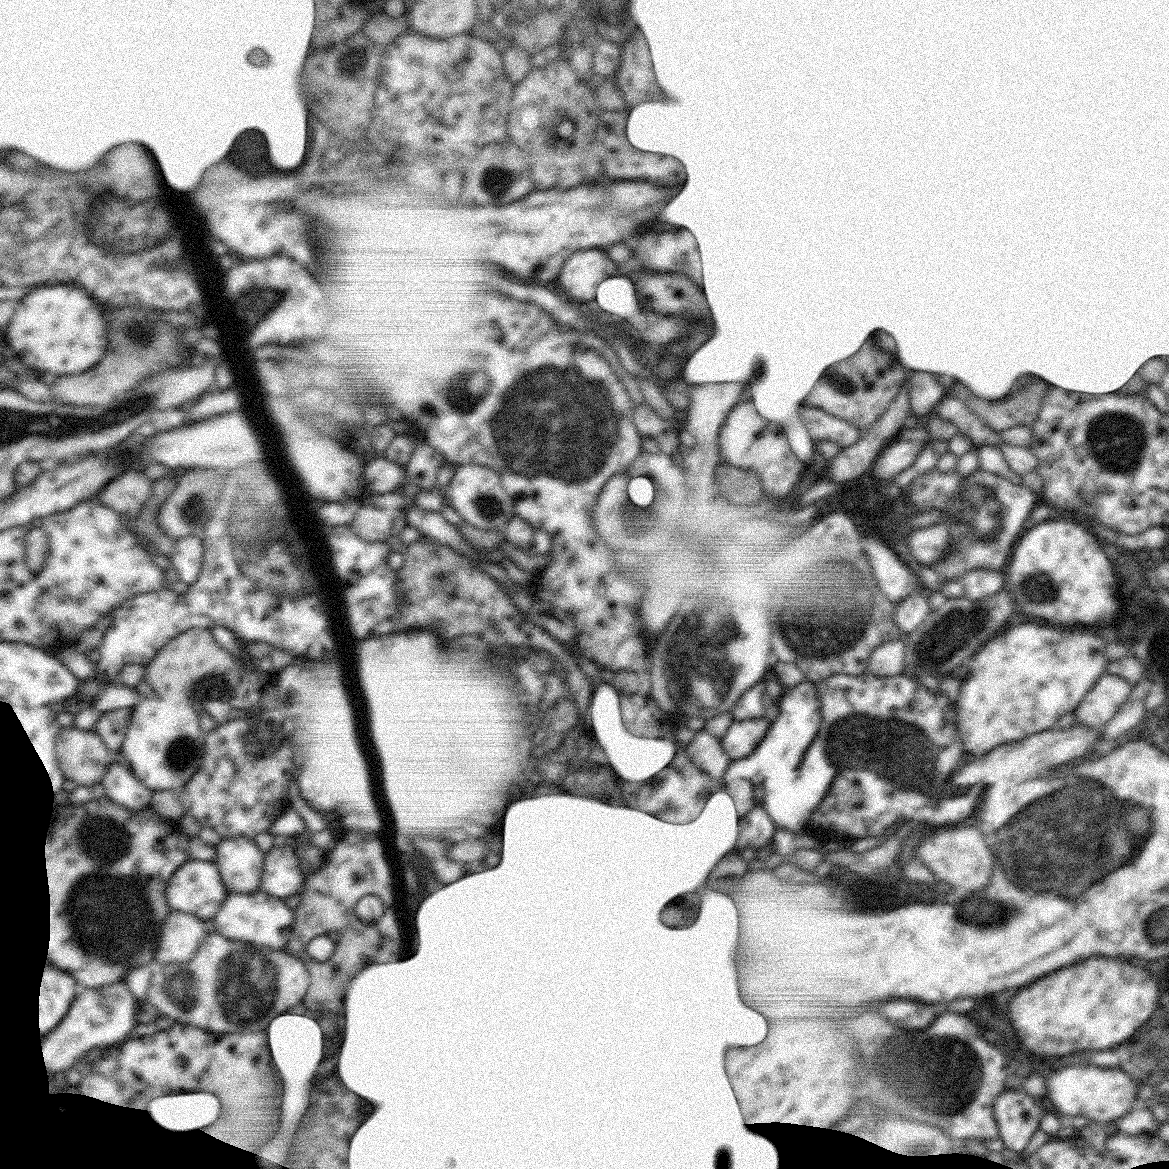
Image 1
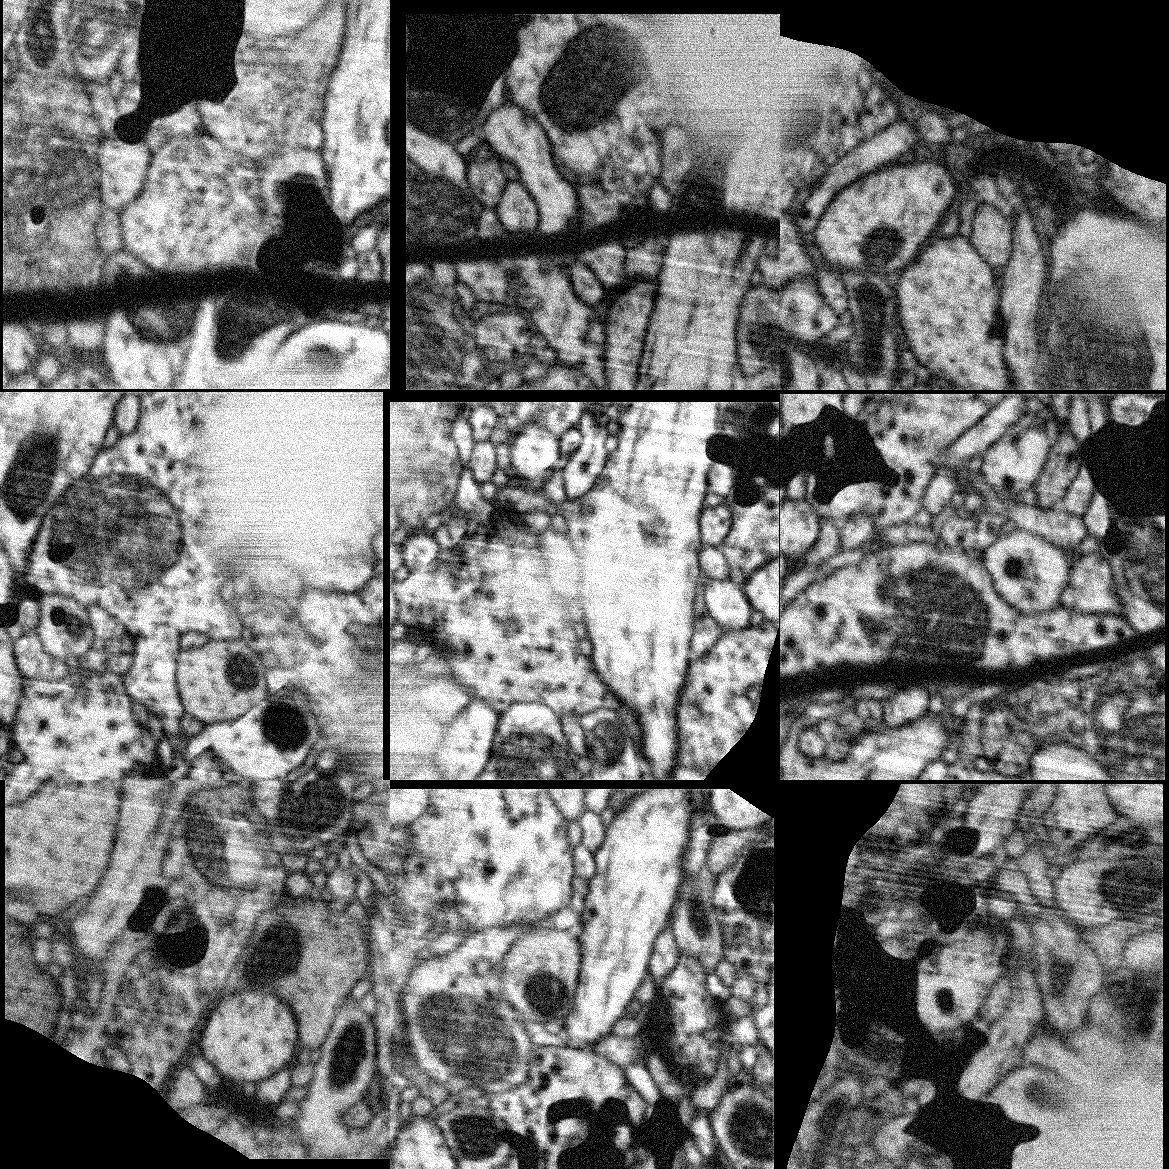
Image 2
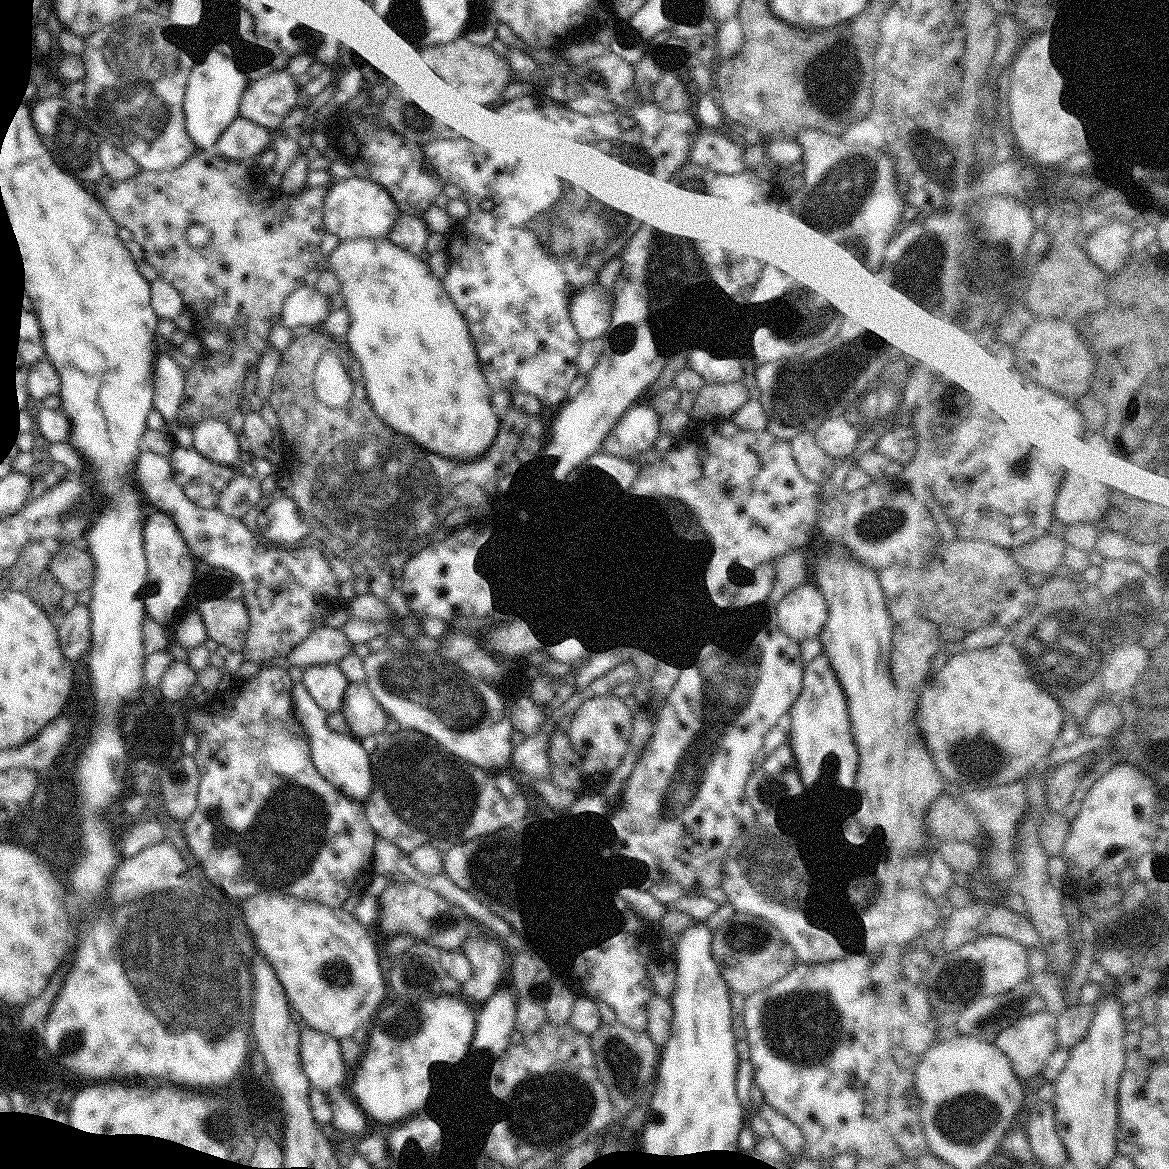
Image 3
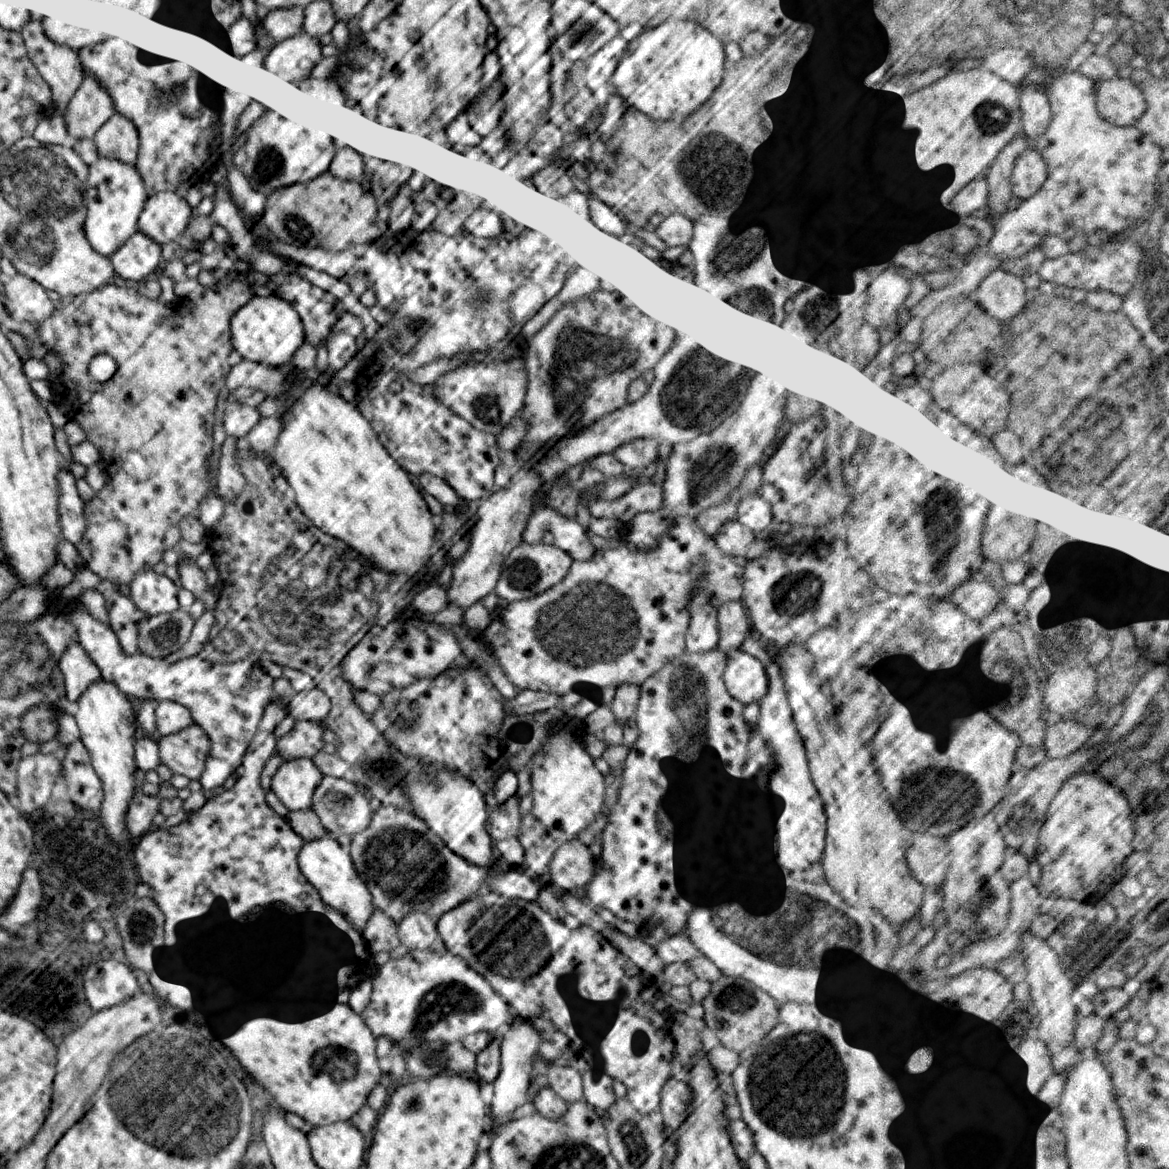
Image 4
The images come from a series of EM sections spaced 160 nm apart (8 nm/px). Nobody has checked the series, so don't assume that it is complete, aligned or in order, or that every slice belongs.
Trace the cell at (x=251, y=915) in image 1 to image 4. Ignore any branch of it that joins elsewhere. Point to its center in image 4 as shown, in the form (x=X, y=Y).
(x=115, y=195)

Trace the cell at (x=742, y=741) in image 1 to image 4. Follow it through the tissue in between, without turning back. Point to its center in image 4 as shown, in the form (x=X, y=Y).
(x=298, y=780)

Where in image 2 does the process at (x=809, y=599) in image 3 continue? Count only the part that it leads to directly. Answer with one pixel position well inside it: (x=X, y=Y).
(x=794, y=525)

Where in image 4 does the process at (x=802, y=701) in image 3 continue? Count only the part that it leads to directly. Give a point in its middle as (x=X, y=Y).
(x=800, y=820)

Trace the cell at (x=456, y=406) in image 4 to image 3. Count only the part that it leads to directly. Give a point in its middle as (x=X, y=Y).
(x=591, y=308)

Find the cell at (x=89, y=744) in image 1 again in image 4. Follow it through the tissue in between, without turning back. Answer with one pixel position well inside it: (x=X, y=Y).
(x=281, y=24)

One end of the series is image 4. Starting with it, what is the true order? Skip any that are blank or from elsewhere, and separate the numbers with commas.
4, 3, 2, 1

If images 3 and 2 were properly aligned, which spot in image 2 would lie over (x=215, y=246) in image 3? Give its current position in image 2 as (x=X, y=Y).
(x=494, y=605)

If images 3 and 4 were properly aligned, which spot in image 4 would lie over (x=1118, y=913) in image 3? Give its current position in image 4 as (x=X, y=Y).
(x=1092, y=929)

